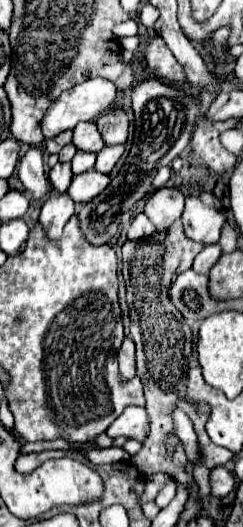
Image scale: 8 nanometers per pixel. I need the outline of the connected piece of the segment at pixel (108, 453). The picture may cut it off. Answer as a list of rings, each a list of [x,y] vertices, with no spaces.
[[[91,448],[87,452],[83,452],[87,460],[91,460],[91,464],[101,466],[101,464],[111,464],[111,462],[127,462],[131,456],[123,450],[123,448]]]

